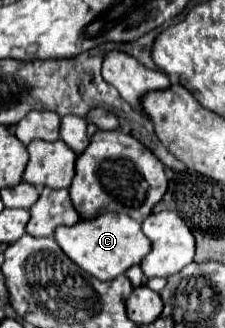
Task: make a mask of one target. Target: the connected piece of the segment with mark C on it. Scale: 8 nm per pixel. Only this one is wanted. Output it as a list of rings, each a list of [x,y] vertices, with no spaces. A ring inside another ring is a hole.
[[[113,212],[101,214],[91,220],[79,220],[75,226],[59,226],[55,230],[55,240],[79,268],[99,280],[117,278],[131,266],[139,264],[151,252],[151,242],[141,232],[141,224],[133,222],[133,218],[125,214]]]

